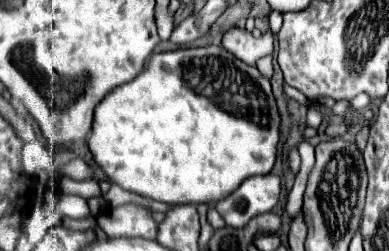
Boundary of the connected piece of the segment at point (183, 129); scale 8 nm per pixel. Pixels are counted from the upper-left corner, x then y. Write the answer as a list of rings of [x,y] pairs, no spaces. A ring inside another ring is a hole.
[[[204,46],[204,48],[178,48],[172,52],[158,52],[152,54],[140,76],[132,82],[120,84],[116,90],[108,92],[104,100],[96,106],[94,124],[88,138],[88,148],[92,152],[94,162],[104,170],[110,182],[118,184],[120,188],[140,194],[144,198],[152,198],[158,202],[168,204],[202,204],[202,202],[218,202],[226,198],[230,192],[236,190],[242,180],[254,174],[268,174],[276,162],[276,144],[278,144],[278,128],[280,128],[280,114],[276,108],[276,100],[270,88],[270,80],[264,78],[258,68],[244,64],[234,54],[226,52],[222,46]]]

